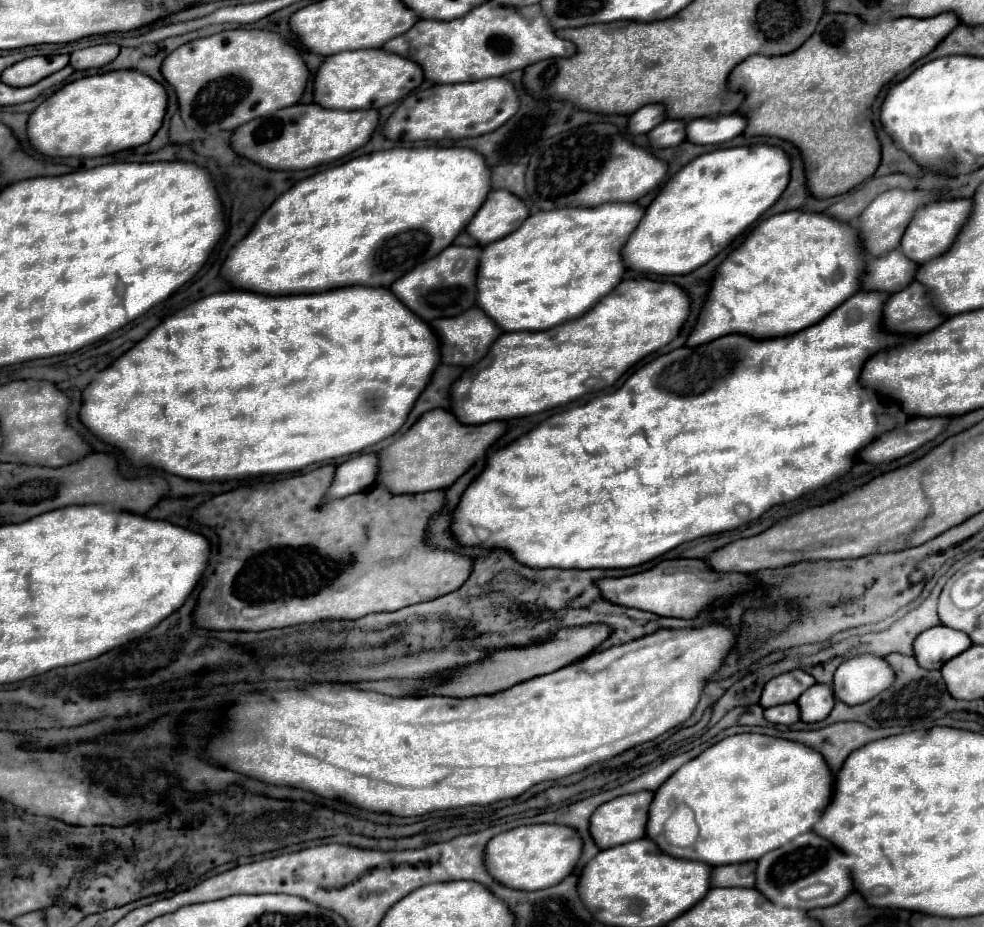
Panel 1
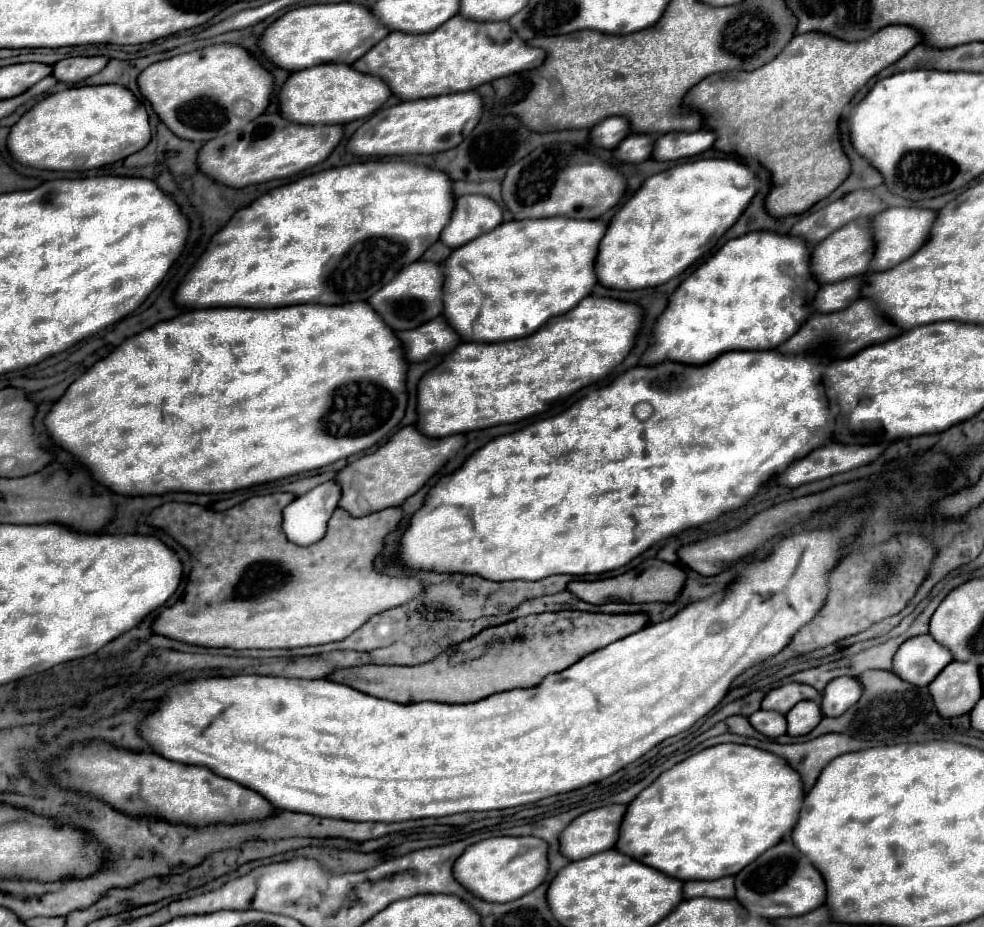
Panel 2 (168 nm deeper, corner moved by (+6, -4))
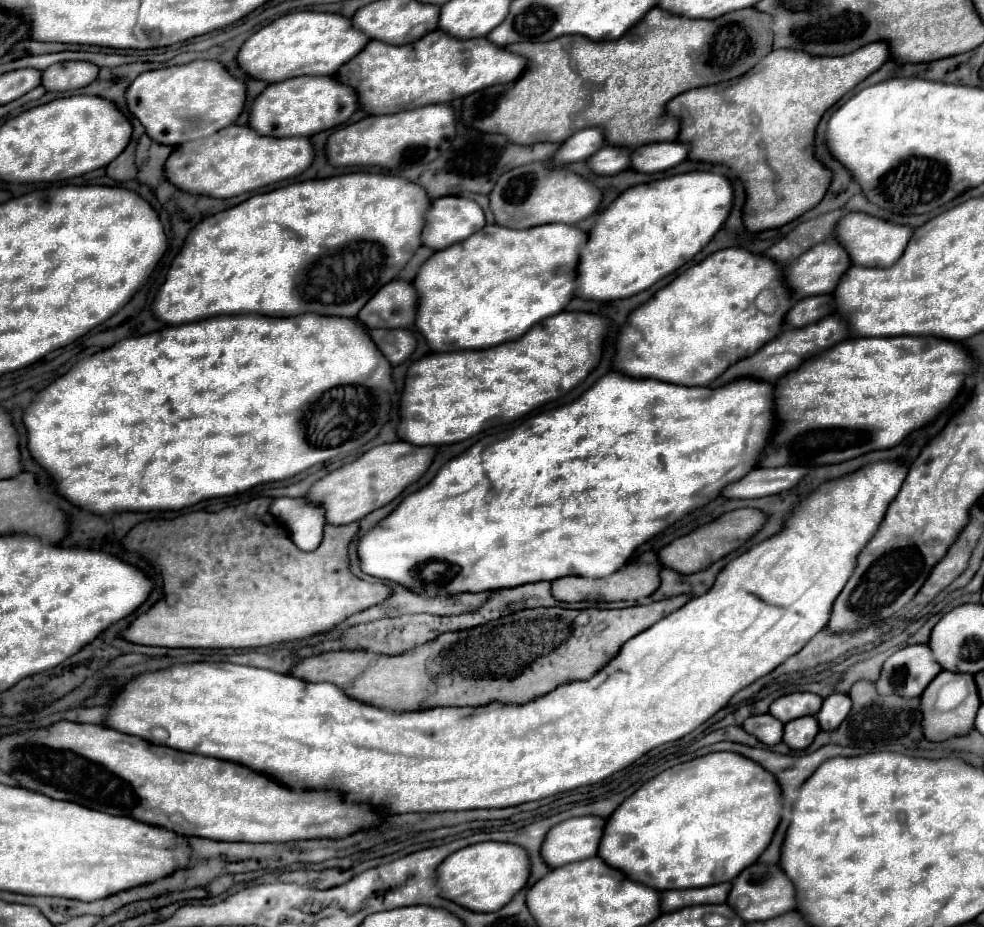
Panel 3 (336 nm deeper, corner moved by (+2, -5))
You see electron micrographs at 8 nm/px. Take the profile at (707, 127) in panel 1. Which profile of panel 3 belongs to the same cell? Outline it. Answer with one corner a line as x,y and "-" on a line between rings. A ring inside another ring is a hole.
678,141
652,143
630,153
630,169
636,173
660,173
676,167
688,157
688,145

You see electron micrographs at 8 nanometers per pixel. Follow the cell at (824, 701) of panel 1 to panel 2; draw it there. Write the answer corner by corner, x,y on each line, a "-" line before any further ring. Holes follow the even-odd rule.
804,700
804,702
798,702
786,714
786,718
788,718
788,734
802,736
814,730
814,726
818,726
818,722
822,720
822,710
814,700

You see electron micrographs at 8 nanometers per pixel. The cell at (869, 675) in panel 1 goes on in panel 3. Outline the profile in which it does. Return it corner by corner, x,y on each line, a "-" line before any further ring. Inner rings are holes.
830,695
824,699
824,705
820,713
816,715
816,721
822,731
834,731
840,727
842,719
850,713
850,697
848,695

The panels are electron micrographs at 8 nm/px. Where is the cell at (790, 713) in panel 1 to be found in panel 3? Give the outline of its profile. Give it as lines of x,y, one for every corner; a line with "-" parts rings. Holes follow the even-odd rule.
752,715
742,723
742,729
750,735
754,735
760,743
772,747
782,741
784,723
778,723
772,715

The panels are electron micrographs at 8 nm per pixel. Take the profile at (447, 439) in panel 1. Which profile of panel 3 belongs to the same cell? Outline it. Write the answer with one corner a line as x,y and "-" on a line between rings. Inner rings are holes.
394,441
386,445
378,445
358,457
356,461
328,473
318,479
306,493
308,503
316,503
324,507
326,525
348,525
374,509
388,505
396,499
408,485
418,481
434,457
434,447
414,447
404,441

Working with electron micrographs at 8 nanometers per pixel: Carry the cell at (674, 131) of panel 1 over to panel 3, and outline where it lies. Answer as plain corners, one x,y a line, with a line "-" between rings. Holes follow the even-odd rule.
602,147
594,155
586,159
588,169
594,175
616,175
620,171
626,171
630,165
630,151
622,147

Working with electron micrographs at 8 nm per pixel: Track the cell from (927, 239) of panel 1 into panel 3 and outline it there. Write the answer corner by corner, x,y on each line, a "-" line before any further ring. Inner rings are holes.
846,213
842,219
838,219
838,225
834,227
834,239
846,249
850,255
852,265
864,265
864,267
890,267
906,249
906,243
912,235
912,227
906,225
894,225
876,217
870,217
866,213

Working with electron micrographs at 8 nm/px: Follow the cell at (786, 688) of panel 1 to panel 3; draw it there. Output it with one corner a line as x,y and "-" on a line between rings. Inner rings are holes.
792,693
776,699
770,705
770,715
774,715
778,721
788,723
798,717
816,715
822,707
822,697
814,693

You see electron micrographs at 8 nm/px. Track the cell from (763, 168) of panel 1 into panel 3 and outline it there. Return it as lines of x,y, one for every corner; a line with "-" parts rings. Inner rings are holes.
692,171
642,183
620,193
594,217
576,267
576,297
626,299
680,269
724,225
732,207
730,181
712,171

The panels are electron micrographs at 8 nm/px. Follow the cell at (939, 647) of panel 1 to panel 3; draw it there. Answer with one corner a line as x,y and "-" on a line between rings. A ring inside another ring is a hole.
908,645
890,655
874,683
880,695
900,695
904,699
920,697
928,683
942,669
934,663
928,645

